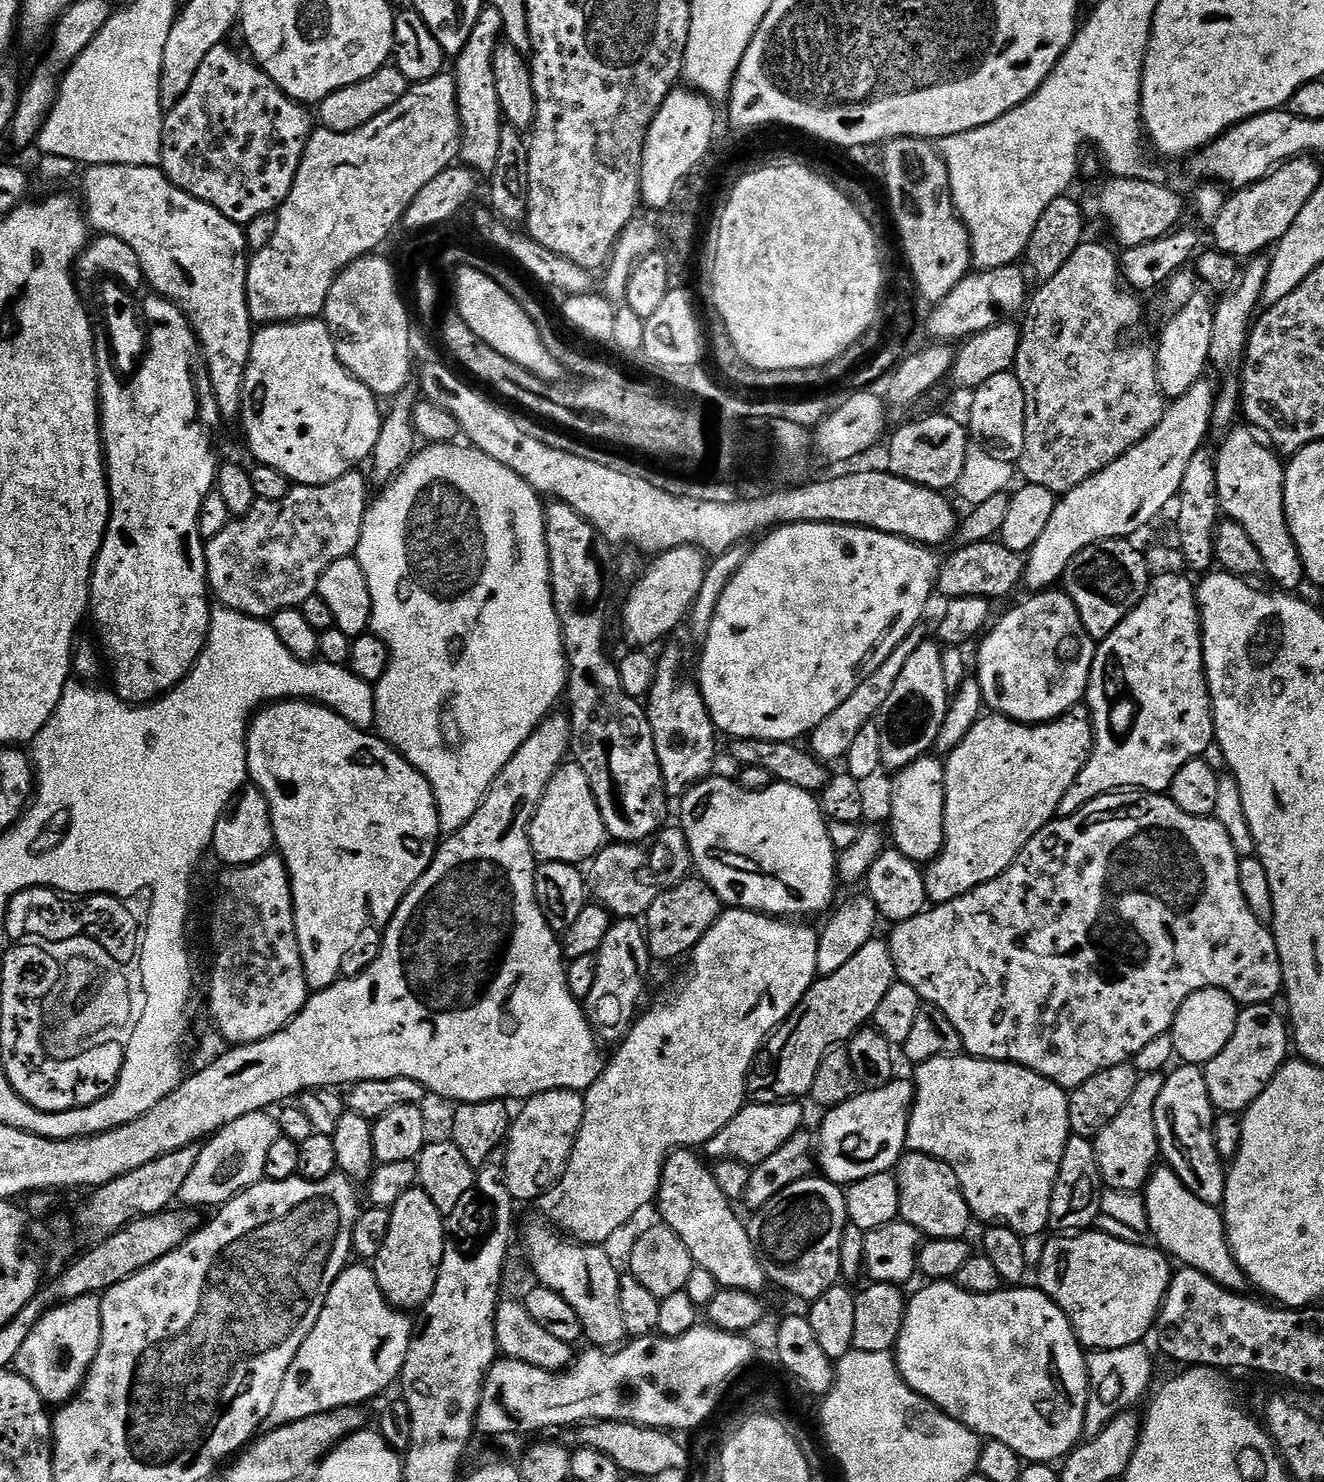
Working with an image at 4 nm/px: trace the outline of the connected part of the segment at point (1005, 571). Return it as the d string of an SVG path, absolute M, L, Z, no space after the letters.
M998 540L965 544L959 547L949 560L943 561L937 580L937 591L939 595L946 596L945 599L948 600L962 597L978 597L987 600L1002 598L1010 595L1016 588L1019 589L1023 583L1025 563L1025 559L1019 553L1010 550Z

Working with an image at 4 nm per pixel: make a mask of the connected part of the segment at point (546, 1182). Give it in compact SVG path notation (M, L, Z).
M570 1090L543 1092L523 1101L520 1113L515 1113L509 1125L504 1144L506 1154L502 1159L504 1184L513 1201L539 1201L548 1189L555 1186L568 1165L578 1130L584 1117L584 1097Z

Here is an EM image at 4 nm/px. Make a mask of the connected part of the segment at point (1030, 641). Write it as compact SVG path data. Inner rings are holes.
M1045 590L1029 595L1029 600L1025 604L1020 604L1017 608L1012 608L996 625L991 625L992 633L980 644L980 657L974 662L974 676L980 682L980 689L984 695L985 705L993 713L1008 716L1011 720L1016 720L1020 724L1049 724L1051 720L1057 720L1059 716L1064 716L1073 708L1077 707L1088 695L1088 683L1090 682L1090 670L1096 657L1097 641L1092 639L1091 634L1082 626L1082 618L1074 606L1074 602L1063 590Z

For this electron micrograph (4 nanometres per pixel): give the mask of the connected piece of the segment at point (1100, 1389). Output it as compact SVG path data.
M1139 1343L1134 1346L1122 1346L1122 1350L1092 1352L1087 1357L1091 1395L1088 1398L1084 1423L1085 1437L1098 1435L1112 1421L1114 1408L1111 1408L1100 1396L1105 1396L1108 1400L1120 1400L1119 1407L1124 1410L1136 1406L1136 1403L1143 1398L1144 1391L1152 1380L1152 1356L1144 1347L1143 1343Z

